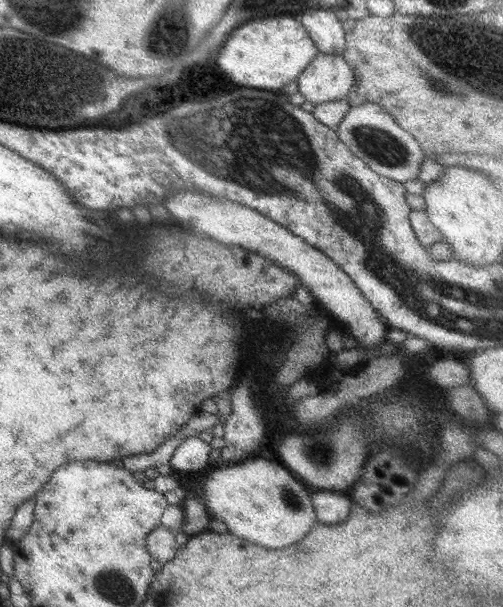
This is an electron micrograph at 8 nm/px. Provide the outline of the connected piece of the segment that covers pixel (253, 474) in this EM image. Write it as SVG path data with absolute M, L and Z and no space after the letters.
M247 458L232 465L216 464L207 467L204 484L198 491L211 519L219 519L227 526L228 533L246 539L251 543L263 545L267 549L283 549L301 541L318 524L314 505L304 484L281 463L265 458Z

